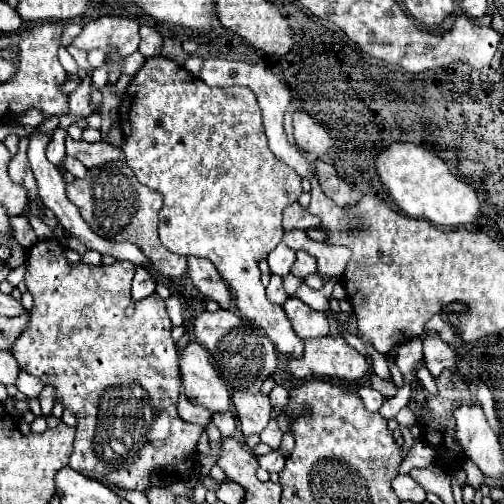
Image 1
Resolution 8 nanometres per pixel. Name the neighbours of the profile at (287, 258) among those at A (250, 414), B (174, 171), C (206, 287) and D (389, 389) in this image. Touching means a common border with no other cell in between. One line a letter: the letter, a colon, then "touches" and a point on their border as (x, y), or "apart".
A: apart
B: touches (273, 248)
C: apart
D: apart

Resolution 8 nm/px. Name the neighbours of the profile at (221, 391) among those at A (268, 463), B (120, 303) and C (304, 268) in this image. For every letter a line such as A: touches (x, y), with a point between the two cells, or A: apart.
A: apart
B: touches (180, 373)
C: apart

